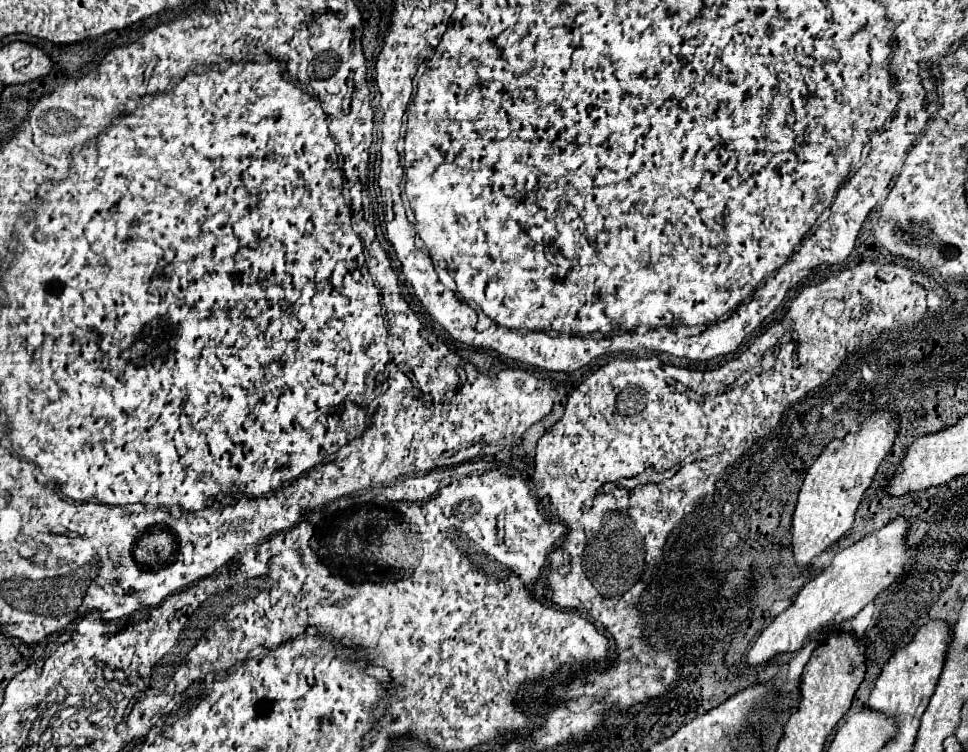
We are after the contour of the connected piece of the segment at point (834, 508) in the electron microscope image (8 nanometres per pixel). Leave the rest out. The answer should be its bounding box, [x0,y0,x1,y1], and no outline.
[791,410,897,566]

